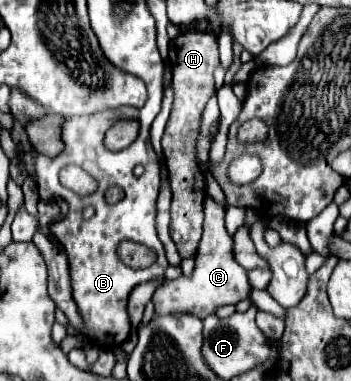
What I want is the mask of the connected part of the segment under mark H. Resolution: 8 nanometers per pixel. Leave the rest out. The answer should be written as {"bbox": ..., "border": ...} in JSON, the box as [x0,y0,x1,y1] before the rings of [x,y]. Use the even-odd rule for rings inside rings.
{"bbox":[163,33,219,257],"border":[[[181,33],[169,44],[169,61],[172,65],[171,87],[175,93],[171,117],[167,121],[167,129],[163,135],[163,153],[165,165],[171,179],[173,203],[171,203],[171,239],[177,245],[179,255],[191,257],[197,253],[197,245],[203,231],[203,201],[205,201],[205,179],[193,157],[193,141],[197,139],[197,121],[201,121],[201,113],[207,101],[215,95],[213,71],[219,65],[217,53],[217,37],[215,35],[199,35],[199,33]]]}

